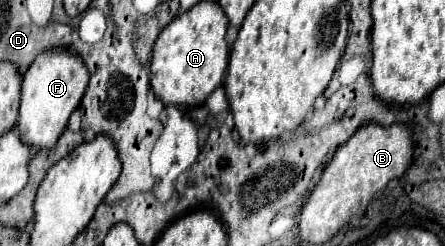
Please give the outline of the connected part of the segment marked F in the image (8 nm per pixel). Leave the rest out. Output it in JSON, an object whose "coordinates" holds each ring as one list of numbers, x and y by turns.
{"coordinates":[[55,47,35,57,21,85,21,107,19,107,19,121,17,121,21,139,31,147,51,149,57,143,63,129,67,127,69,115,79,107,87,83,89,83,89,71,79,55]]}

